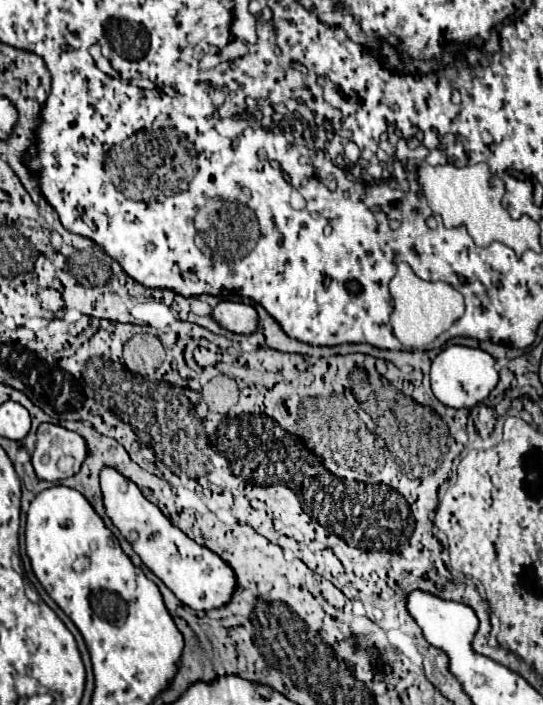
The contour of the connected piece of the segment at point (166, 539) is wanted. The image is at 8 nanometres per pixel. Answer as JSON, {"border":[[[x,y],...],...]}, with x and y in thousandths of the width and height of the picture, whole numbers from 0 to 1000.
{"border":[[[201,661],[186,664],[186,695],[190,706],[201,709],[201,735],[208,738],[208,743],[241,769],[260,797],[293,823],[300,823],[300,828],[337,857],[352,860],[355,865],[389,865],[418,857],[425,840],[433,837],[433,814],[400,786],[344,763],[297,729],[285,715],[278,715],[260,701],[260,695],[241,681],[234,681]]]}

